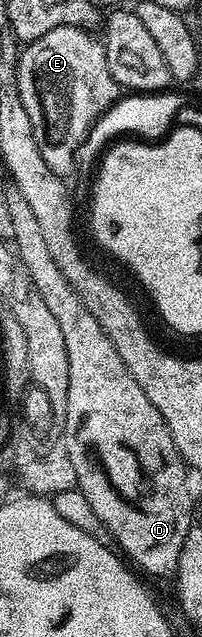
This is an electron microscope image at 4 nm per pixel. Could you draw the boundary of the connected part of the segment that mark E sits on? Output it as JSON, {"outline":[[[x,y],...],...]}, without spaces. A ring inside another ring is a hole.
{"outline":[[[77,26],[54,28],[19,51],[16,87],[30,116],[30,128],[50,172],[65,174],[72,152],[90,122],[96,122],[121,97],[122,87],[110,76],[104,43],[93,31]]]}

